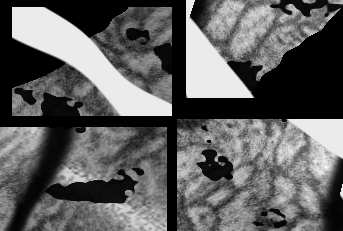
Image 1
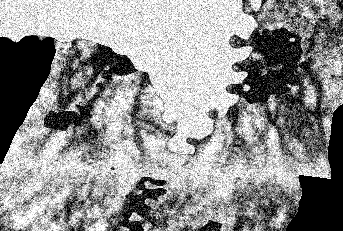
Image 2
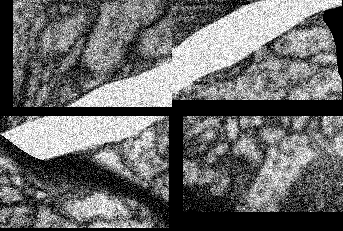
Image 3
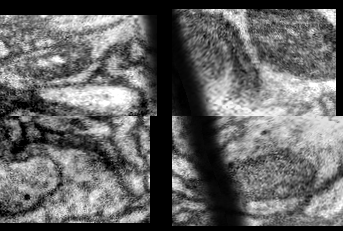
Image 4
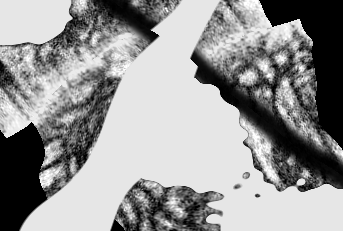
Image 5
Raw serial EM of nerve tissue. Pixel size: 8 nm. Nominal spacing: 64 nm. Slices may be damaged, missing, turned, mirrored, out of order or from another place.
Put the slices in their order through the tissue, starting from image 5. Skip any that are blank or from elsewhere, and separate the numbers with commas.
5, 1, 4, 3, 2

